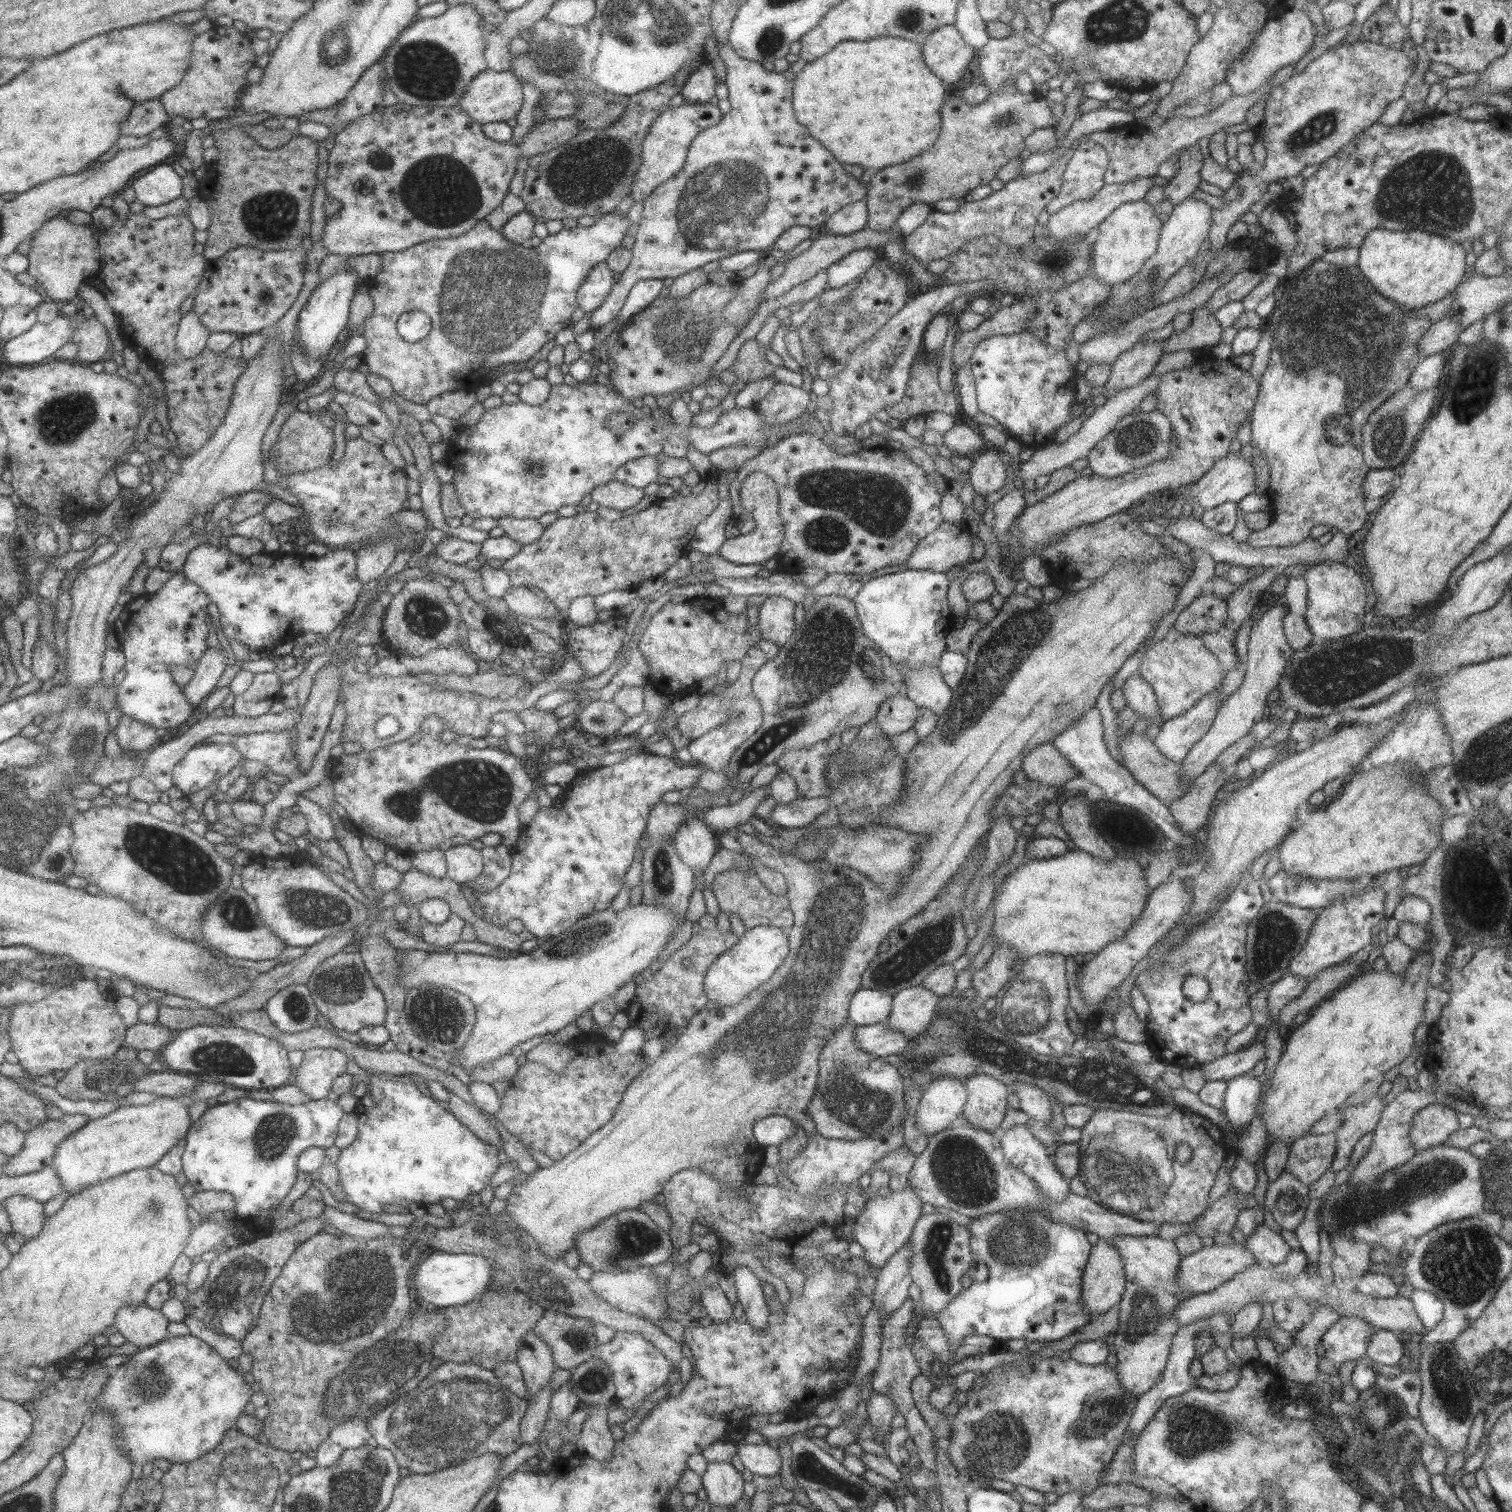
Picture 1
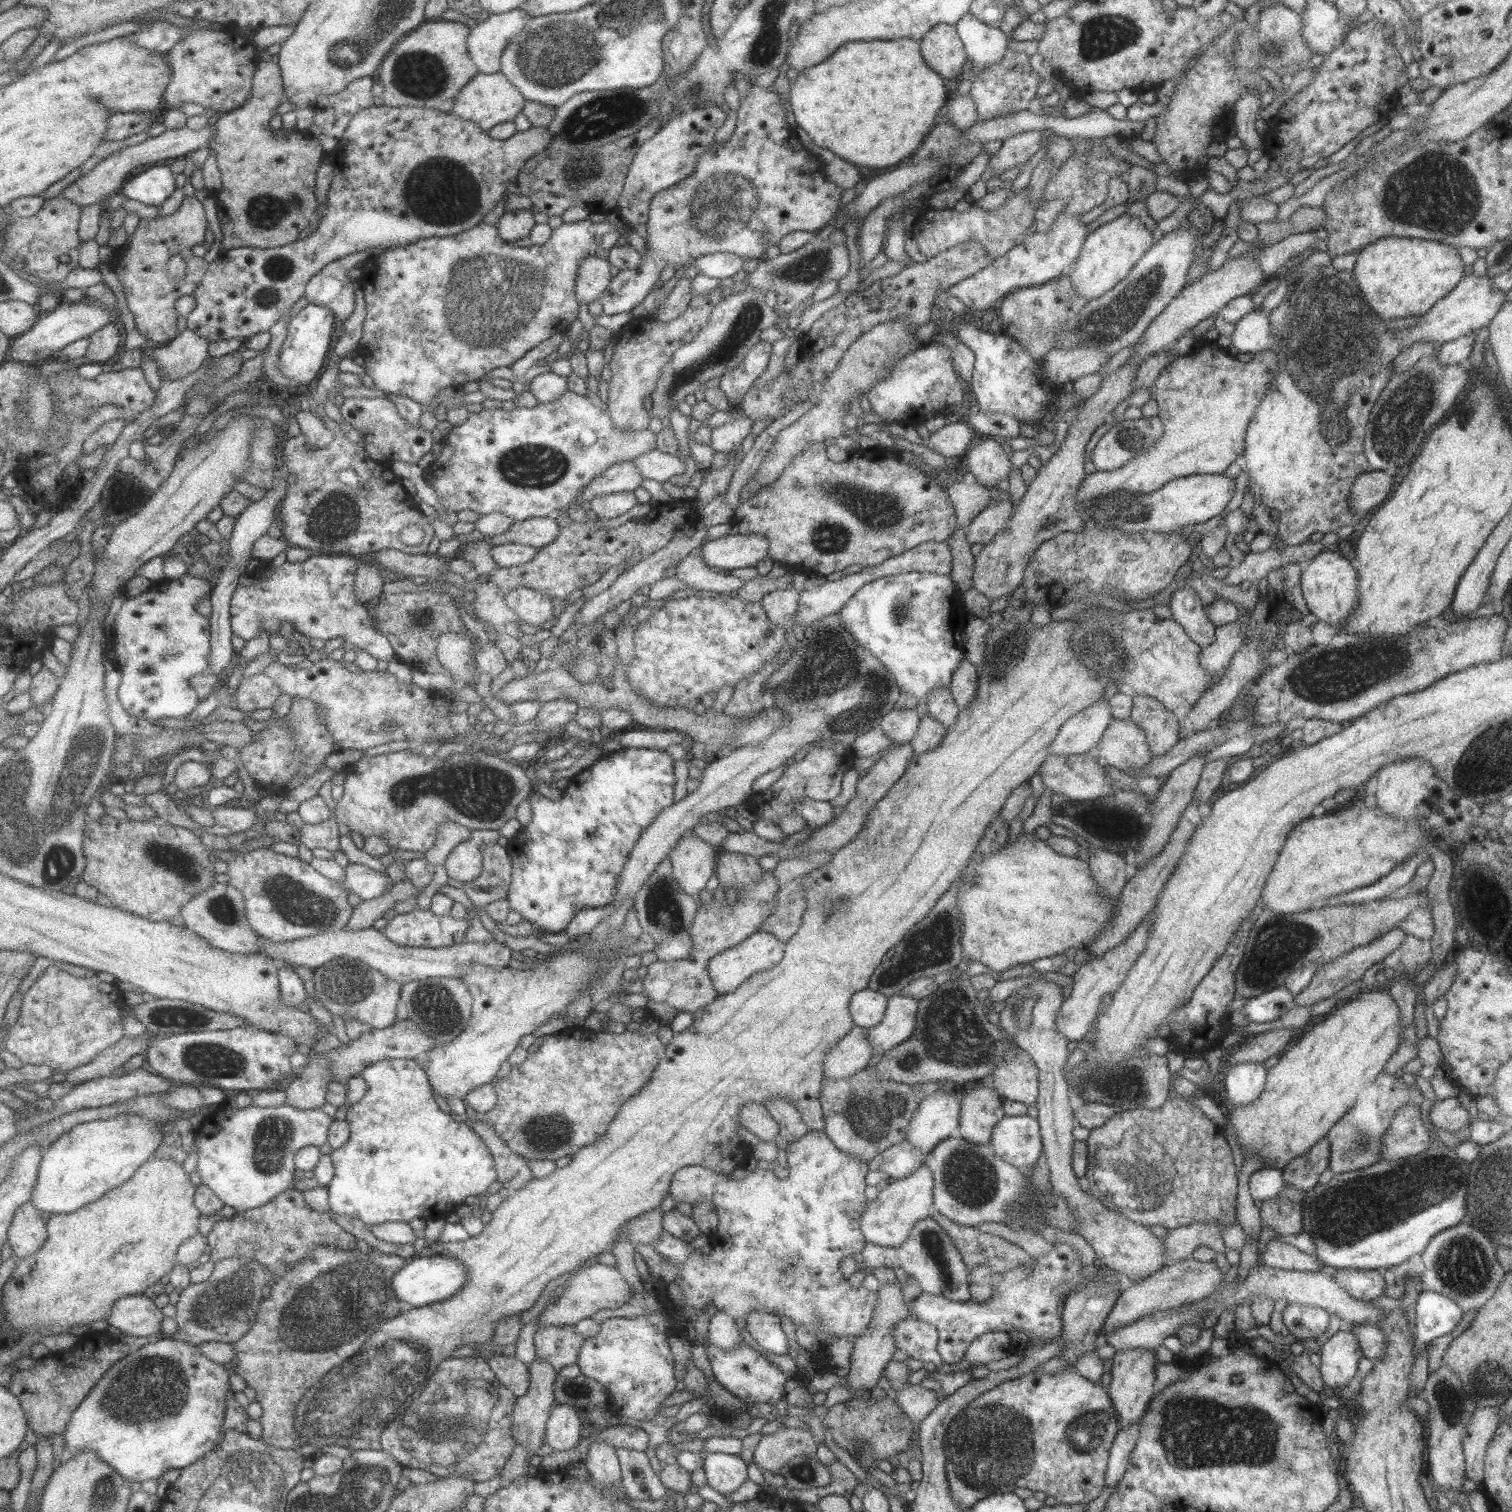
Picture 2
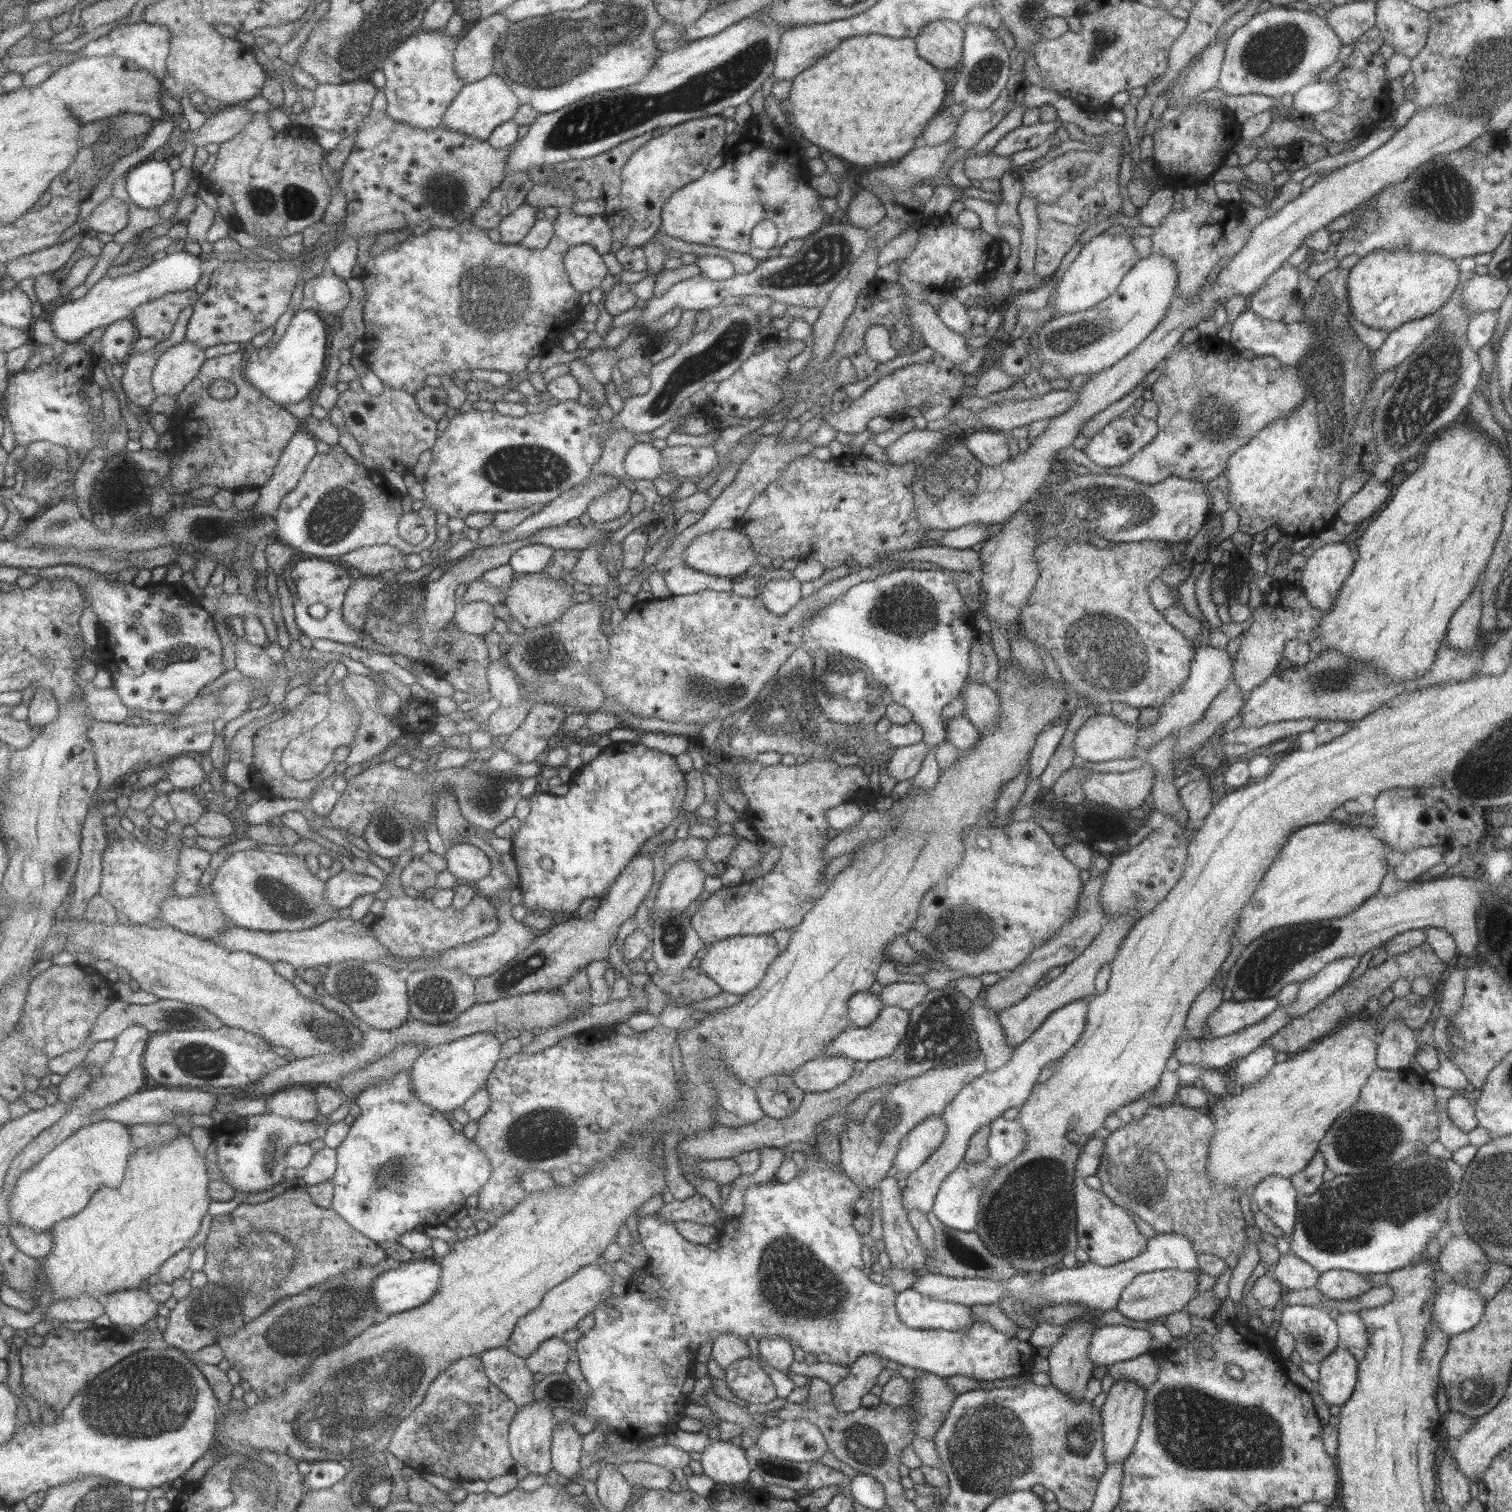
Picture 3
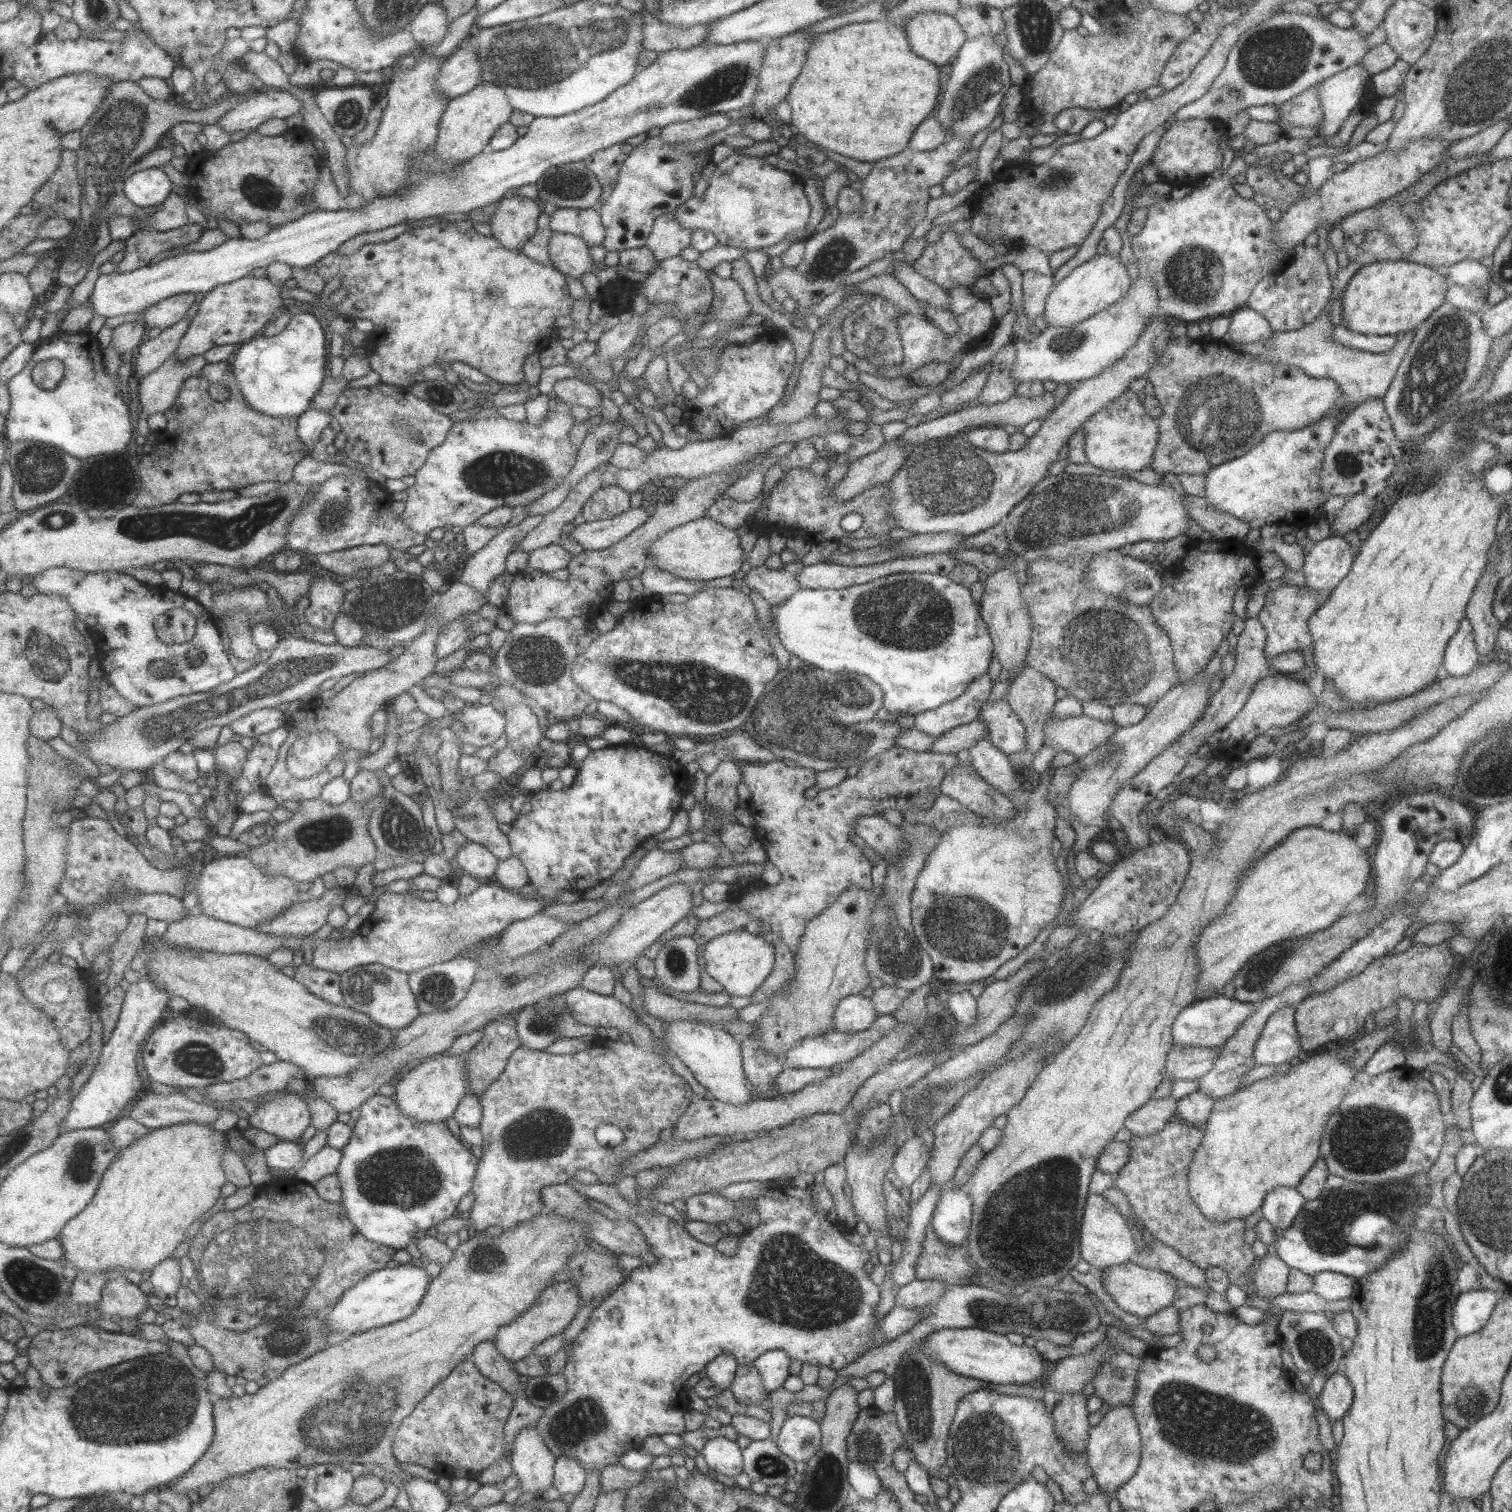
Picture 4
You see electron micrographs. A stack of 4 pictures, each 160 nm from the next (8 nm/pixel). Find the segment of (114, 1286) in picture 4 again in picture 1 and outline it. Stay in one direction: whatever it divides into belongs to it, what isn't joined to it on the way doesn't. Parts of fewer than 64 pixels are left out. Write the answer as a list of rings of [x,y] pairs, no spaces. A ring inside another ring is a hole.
[[[127,1306],[119,1311],[115,1326],[126,1341],[144,1349],[171,1337],[169,1322],[161,1309]]]

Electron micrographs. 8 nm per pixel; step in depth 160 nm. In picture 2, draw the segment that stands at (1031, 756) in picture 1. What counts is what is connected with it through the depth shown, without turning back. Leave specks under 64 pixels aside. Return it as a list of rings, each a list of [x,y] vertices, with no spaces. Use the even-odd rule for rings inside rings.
[[[1093,752],[1053,756],[1050,754],[1038,769],[1043,786],[1055,794],[1062,794],[1065,799],[1093,800],[1100,796],[1112,794],[1116,790],[1112,782],[1104,776],[1103,766]]]

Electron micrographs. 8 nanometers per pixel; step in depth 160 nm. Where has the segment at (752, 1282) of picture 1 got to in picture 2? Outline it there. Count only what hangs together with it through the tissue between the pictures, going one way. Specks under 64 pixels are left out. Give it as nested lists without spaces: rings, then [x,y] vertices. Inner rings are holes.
[[[753,1310],[745,1318],[745,1326],[750,1338],[761,1348],[773,1354],[787,1354],[788,1341],[777,1316]]]

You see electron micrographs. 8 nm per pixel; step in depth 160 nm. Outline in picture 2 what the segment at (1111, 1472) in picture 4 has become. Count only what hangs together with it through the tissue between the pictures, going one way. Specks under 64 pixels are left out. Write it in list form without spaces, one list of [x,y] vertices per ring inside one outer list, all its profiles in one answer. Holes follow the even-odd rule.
[[[1130,1348],[1114,1353],[1110,1370],[1111,1380],[1108,1385],[1108,1395],[1116,1410],[1120,1428],[1129,1426],[1145,1414],[1147,1404],[1155,1395],[1153,1383],[1155,1380],[1156,1359],[1153,1349]]]

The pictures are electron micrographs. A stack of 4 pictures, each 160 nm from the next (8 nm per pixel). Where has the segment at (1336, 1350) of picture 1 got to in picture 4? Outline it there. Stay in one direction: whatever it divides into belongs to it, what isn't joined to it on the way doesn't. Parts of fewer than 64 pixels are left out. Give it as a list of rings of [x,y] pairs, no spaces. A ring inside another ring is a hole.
[[[1340,1371],[1324,1376],[1324,1383],[1317,1396],[1321,1410],[1332,1423],[1339,1420],[1348,1411],[1353,1398],[1353,1387],[1347,1377]]]

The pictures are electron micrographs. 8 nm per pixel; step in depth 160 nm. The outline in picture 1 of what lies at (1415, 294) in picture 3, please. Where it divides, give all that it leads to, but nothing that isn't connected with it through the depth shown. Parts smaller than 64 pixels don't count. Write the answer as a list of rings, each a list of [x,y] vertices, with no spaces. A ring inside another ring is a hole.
[[[1379,227],[1367,232],[1357,250],[1357,268],[1375,292],[1408,310],[1418,309],[1453,293],[1464,278],[1466,254],[1463,248],[1439,234]]]

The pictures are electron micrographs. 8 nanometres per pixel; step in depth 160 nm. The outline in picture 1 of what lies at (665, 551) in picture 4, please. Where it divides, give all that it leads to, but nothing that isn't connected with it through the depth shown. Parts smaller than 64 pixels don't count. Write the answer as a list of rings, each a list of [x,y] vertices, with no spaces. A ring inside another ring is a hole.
[[[764,472],[749,473],[739,485],[740,506],[754,520],[754,527],[744,535],[728,538],[720,548],[719,555],[735,564],[763,564],[780,550],[784,539],[783,523],[778,511],[778,494],[774,480]]]

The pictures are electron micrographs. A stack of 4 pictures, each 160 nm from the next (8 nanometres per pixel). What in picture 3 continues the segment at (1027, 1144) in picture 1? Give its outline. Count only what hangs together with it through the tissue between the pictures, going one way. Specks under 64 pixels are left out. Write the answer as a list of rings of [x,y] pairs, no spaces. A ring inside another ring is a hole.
[[[999,1115],[988,1126],[987,1158],[993,1166],[999,1167],[1011,1162],[1026,1147],[1027,1135],[1017,1119],[1006,1120]]]

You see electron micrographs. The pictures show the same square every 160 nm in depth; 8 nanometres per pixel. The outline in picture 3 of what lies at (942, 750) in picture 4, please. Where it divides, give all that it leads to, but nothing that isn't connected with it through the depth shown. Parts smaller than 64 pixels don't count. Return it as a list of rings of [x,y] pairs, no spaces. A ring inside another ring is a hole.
[[[919,741],[896,748],[885,766],[885,772],[895,782],[911,781],[921,768],[921,762],[931,747],[935,750],[935,746],[928,746],[923,741]]]

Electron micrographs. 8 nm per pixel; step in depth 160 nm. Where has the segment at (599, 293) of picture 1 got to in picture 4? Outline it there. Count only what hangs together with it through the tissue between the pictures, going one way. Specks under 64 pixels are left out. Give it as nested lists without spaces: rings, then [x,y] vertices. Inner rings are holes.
[[[551,232],[547,248],[551,265],[563,275],[580,280],[584,274],[596,271],[589,246],[578,237]]]

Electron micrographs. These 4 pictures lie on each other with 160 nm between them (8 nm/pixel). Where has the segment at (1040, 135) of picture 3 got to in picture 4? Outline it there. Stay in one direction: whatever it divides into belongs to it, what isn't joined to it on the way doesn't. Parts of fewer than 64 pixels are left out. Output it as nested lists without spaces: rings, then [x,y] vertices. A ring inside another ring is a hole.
[[[1117,106],[1102,110],[1087,110],[1083,108],[1071,107],[1060,110],[1054,114],[1052,123],[1055,128],[1066,134],[1077,134],[1091,120],[1105,118],[1107,114],[1117,116]]]

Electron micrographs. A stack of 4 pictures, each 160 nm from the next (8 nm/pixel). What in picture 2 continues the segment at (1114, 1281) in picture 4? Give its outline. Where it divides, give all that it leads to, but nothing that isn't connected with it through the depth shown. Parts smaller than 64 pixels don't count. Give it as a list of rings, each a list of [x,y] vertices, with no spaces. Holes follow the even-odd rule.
[[[1191,1258],[1165,1264],[1161,1270],[1150,1274],[1147,1278],[1124,1285],[1111,1312],[1107,1314],[1105,1322],[1098,1330],[1097,1340],[1101,1343],[1112,1330],[1132,1324],[1153,1312],[1169,1310],[1169,1308],[1205,1299],[1216,1292],[1217,1287],[1222,1283],[1222,1278],[1223,1273],[1214,1261],[1201,1262]]]

